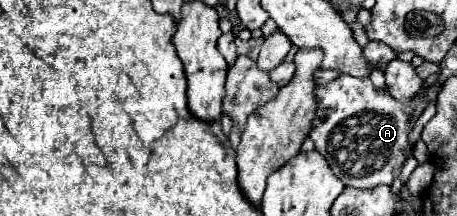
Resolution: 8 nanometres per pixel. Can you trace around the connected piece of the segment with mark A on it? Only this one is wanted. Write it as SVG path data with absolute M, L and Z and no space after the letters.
M340 75L336 81L316 89L316 117L312 121L310 139L314 147L328 161L330 169L344 181L346 187L372 189L378 185L392 185L400 175L402 165L410 153L408 147L408 115L422 99L418 93L408 105L392 99L388 89L378 91L370 79Z

